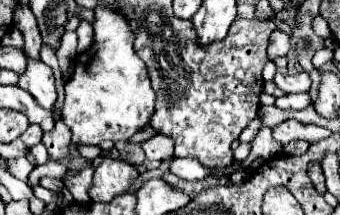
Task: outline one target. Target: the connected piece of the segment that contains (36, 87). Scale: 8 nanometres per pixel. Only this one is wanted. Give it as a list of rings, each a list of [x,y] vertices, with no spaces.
[[[26,59],[26,71],[20,73],[18,85],[26,89],[42,107],[50,109],[56,101],[56,85],[54,85],[54,73],[42,59]]]

